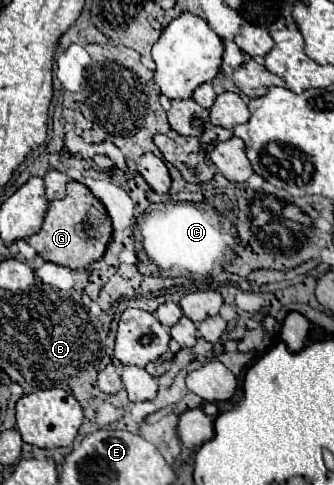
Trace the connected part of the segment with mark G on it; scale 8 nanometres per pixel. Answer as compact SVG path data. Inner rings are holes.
M71 180L67 184L65 198L49 202L49 210L41 230L37 234L31 234L27 238L27 244L33 246L37 254L47 262L71 270L83 270L103 256L111 232L111 218L107 218L105 206L91 194L91 190L87 190L87 186Z

